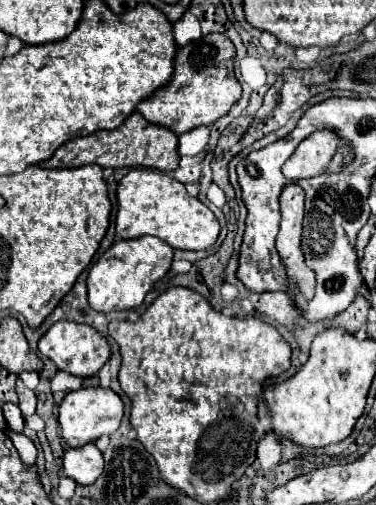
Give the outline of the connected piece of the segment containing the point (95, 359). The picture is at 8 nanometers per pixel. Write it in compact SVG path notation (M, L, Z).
M57 321L55 325L51 325L51 329L39 339L39 351L45 357L49 357L61 371L67 371L79 377L95 375L109 361L109 355L111 355L107 339L97 329L75 321Z

